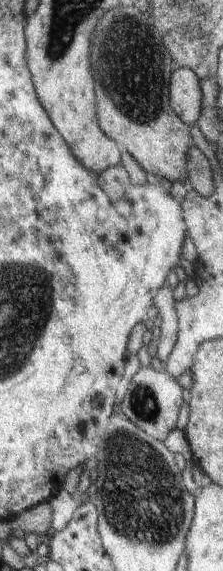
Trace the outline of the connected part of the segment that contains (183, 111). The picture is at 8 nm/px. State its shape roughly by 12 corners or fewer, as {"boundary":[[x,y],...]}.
{"boundary":[[189,68],[170,75],[168,100],[186,124],[200,116],[198,77]]}

